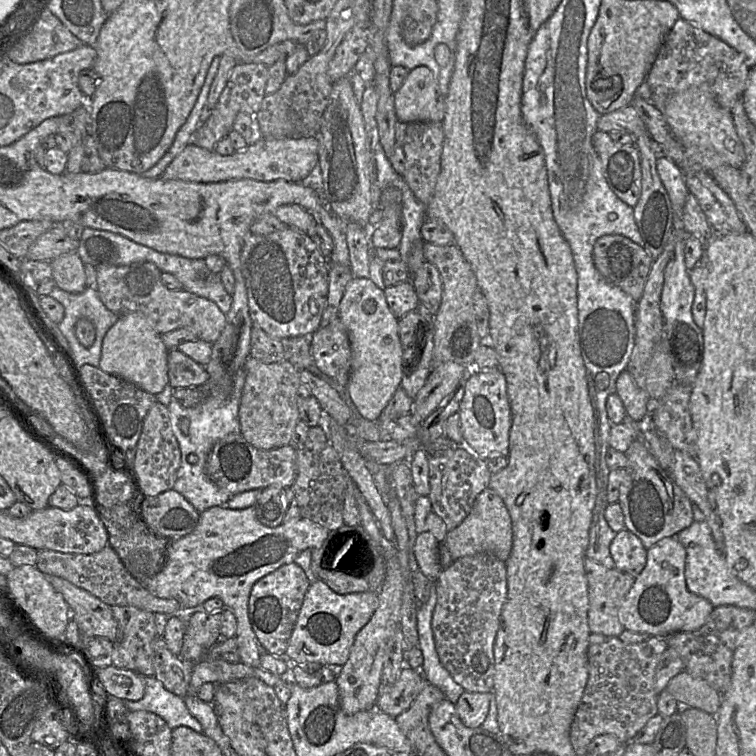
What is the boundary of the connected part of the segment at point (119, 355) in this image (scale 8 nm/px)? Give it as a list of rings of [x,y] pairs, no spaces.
[[[129,312],[118,316],[118,320],[102,340],[99,368],[148,393],[153,395],[161,393],[169,384],[169,350],[162,341],[162,334],[157,332],[152,322],[140,312]]]

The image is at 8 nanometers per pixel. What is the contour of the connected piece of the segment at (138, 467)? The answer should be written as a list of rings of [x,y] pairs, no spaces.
[[[156,401],[144,419],[132,465],[143,493],[147,496],[157,496],[172,489],[177,479],[180,463],[181,450],[172,430],[168,406]]]

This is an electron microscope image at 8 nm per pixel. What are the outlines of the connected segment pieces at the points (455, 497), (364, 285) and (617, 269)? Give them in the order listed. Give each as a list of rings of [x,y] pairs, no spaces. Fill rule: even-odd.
[[[458,412],[452,414],[445,422],[444,435],[455,442],[458,447],[435,452],[428,456],[429,482],[432,511],[446,524],[449,530],[456,528],[470,513],[477,496],[489,486],[491,472],[486,461],[478,457],[462,436]]]
[[[354,277],[346,286],[339,306],[342,321],[351,345],[351,374],[347,390],[359,414],[367,420],[377,420],[396,390],[400,387],[403,368],[403,347],[399,336],[399,319],[391,312],[384,290],[378,288],[370,278]]]
[[[620,234],[604,235],[594,244],[593,260],[595,267],[609,282],[621,288],[634,302],[639,301],[654,262],[644,246]]]

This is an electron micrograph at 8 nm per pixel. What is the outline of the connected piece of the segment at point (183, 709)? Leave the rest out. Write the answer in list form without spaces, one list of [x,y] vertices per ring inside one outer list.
[[[145,676],[144,682],[145,691],[141,699],[124,701],[128,711],[152,712],[160,716],[171,730],[183,725],[204,732],[200,722],[189,712],[183,697],[167,690],[154,676]]]

